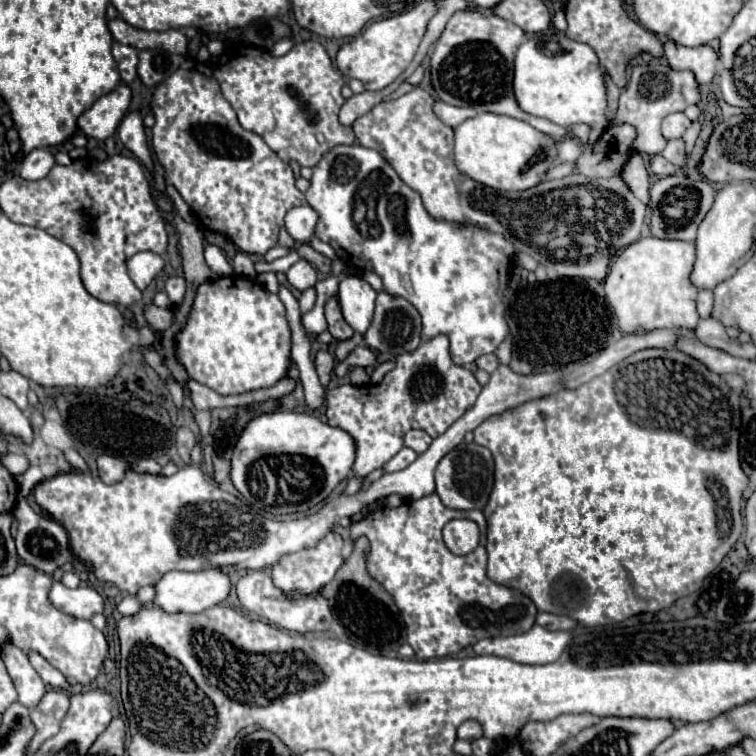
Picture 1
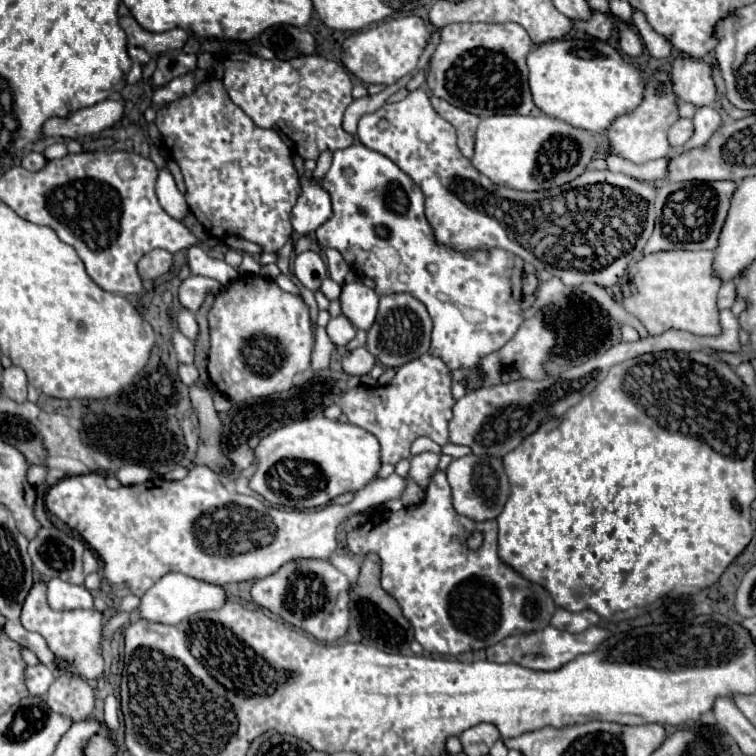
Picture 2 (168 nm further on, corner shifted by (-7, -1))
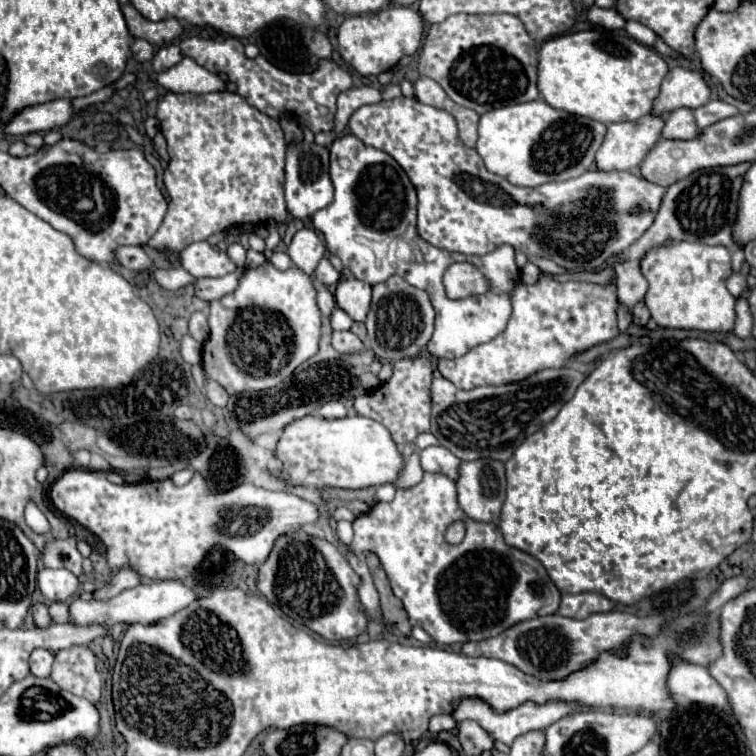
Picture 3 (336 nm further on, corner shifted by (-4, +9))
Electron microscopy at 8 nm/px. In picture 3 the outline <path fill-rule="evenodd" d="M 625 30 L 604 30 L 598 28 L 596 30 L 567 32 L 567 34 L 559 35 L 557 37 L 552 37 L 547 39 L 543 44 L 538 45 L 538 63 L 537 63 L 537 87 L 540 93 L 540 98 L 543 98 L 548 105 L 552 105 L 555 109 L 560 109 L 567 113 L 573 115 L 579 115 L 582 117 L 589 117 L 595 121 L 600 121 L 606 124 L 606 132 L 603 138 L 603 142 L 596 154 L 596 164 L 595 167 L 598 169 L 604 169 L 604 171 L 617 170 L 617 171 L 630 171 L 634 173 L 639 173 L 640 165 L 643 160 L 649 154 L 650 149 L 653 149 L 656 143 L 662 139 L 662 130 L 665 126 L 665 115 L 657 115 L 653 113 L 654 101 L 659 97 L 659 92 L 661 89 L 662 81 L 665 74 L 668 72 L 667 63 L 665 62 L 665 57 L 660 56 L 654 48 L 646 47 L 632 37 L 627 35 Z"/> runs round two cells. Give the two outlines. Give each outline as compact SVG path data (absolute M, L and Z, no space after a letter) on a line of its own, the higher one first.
M598 28L596 30L567 32L567 34L559 35L547 39L543 44L538 45L538 63L537 63L537 87L540 93L540 98L543 98L548 105L552 105L555 109L560 109L573 115L579 115L582 117L589 117L595 121L600 121L603 124L614 123L617 121L635 121L643 115L651 113L653 110L654 101L659 97L662 81L665 74L668 72L667 63L665 57L660 56L654 48L646 47L632 37L627 35L625 30L604 30Z
M648 113L635 119L635 121L617 121L606 124L606 132L603 142L596 154L595 167L604 171L630 171L639 173L640 165L653 149L656 143L662 139L662 130L665 126L665 115Z

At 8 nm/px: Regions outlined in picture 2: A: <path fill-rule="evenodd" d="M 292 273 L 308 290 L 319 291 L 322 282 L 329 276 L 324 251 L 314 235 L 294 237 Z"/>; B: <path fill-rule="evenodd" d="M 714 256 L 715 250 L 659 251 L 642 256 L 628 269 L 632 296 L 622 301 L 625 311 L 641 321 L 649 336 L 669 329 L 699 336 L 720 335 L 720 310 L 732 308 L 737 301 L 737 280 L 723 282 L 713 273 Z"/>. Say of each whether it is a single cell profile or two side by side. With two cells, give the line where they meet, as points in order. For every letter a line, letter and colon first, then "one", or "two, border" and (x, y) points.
A: two, border (295, 254), (304, 250), (313, 250), (323, 255)
B: two, border (723, 282), (716, 295), (716, 305), (719, 310)

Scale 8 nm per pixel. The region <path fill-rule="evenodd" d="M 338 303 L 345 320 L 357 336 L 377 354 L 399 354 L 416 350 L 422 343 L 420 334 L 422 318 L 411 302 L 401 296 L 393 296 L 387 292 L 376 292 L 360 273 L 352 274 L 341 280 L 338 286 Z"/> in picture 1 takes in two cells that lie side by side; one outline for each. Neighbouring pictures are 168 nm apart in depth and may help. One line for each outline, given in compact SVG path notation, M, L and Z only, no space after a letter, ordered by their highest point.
M360 273L341 280L338 286L338 303L345 320L357 336L362 337L373 321L378 292Z
M381 291L377 295L373 321L362 336L362 341L377 354L391 354L397 357L399 354L416 350L420 346L421 330L422 318L411 302L401 296L393 296L393 294Z

